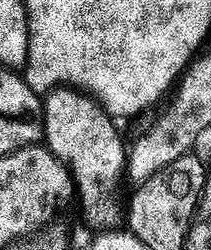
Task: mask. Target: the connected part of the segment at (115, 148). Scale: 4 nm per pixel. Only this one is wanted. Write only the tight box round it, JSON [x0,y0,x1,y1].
[43,89,127,232]

